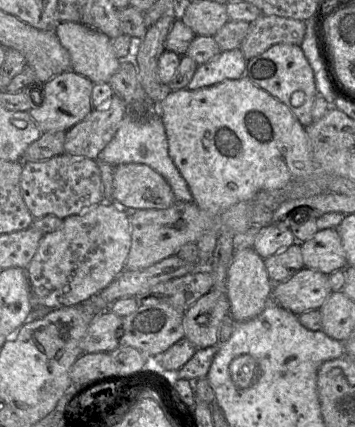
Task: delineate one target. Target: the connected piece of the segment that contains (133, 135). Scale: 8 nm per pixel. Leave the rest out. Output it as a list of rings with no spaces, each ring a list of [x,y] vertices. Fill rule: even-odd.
[[[159,114],[144,124],[136,123],[125,116],[115,136],[100,152],[96,161],[99,164],[110,164],[111,166],[127,163],[147,165],[166,179],[173,191],[176,201],[194,201],[185,179],[169,156],[167,135]]]

